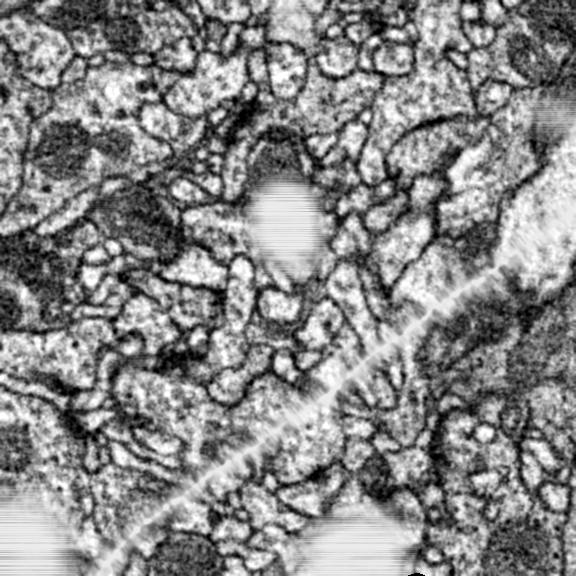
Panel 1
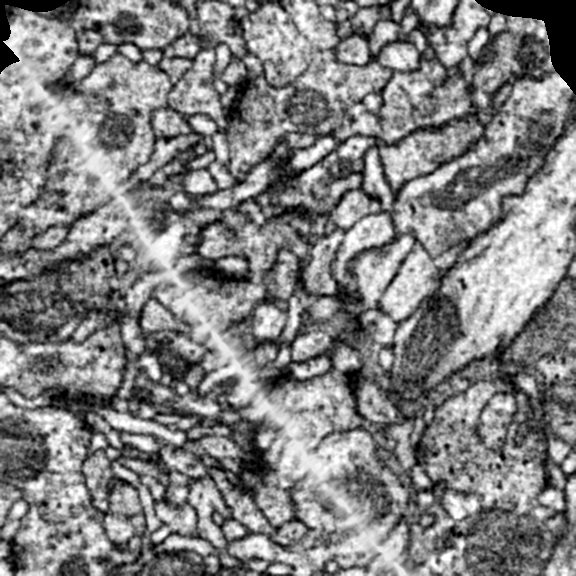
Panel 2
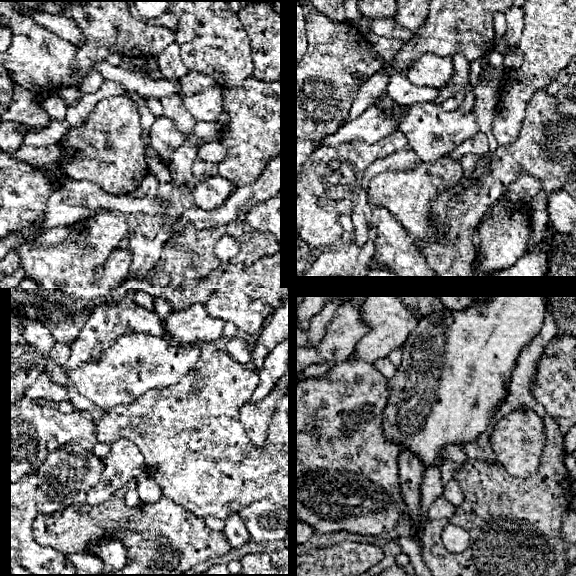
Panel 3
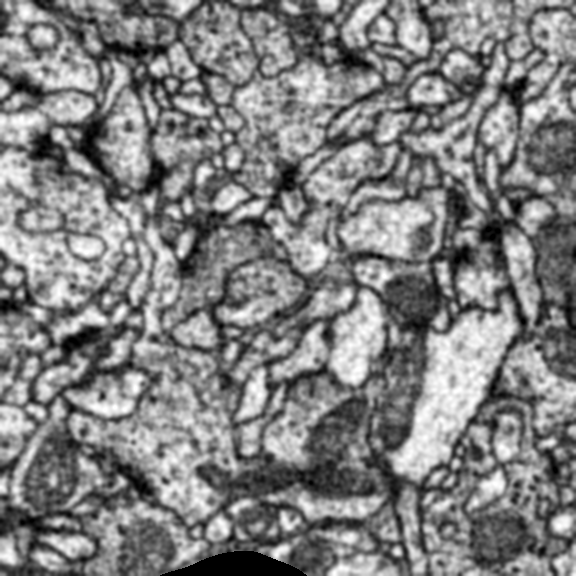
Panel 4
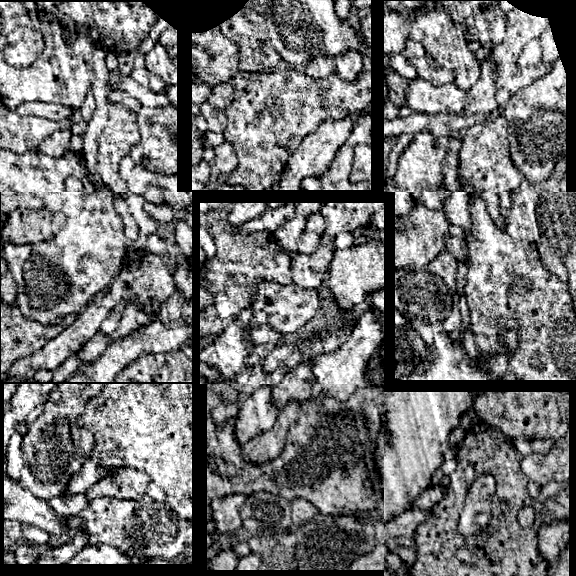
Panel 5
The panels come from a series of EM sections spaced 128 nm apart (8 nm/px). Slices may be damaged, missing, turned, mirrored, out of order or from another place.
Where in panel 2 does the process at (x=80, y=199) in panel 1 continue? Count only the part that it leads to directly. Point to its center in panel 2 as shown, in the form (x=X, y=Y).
(x=53, y=236)

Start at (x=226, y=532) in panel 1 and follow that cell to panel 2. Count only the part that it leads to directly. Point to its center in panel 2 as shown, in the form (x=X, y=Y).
(x=232, y=532)

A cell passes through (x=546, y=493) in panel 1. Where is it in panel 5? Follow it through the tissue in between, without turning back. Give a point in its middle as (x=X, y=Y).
(x=554, y=537)

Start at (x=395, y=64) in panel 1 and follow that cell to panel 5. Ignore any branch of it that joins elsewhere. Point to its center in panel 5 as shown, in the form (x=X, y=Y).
(x=423, y=97)

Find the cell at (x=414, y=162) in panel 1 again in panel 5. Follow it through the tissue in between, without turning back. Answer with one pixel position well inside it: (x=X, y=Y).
(x=375, y=265)

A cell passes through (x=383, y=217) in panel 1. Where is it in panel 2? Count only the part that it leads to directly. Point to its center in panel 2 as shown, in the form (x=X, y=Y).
(x=463, y=198)

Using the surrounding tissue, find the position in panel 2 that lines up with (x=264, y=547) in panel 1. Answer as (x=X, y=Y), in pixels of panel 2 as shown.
(x=262, y=558)

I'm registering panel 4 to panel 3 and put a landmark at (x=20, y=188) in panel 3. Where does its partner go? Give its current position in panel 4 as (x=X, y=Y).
(x=28, y=186)

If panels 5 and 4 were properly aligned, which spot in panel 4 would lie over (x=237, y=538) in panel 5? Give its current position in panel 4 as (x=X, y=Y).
(x=223, y=544)

